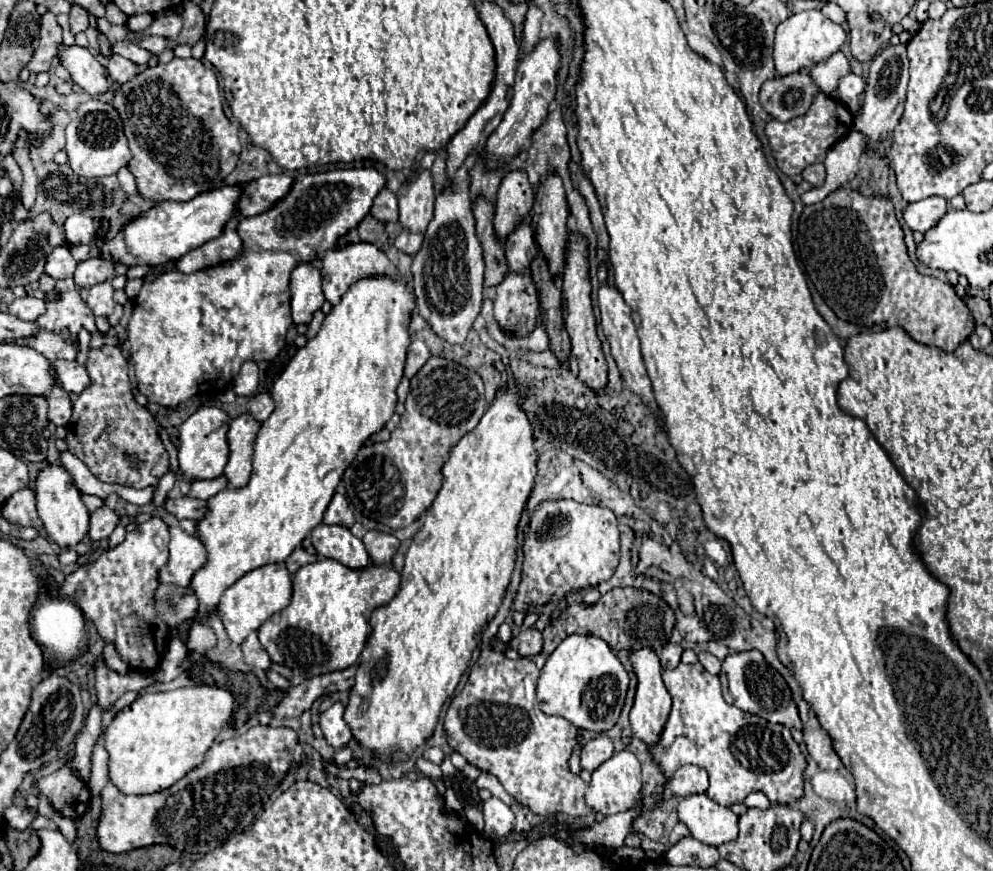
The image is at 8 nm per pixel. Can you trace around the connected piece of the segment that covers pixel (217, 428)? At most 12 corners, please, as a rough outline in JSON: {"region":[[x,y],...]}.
{"region":[[201,406],[179,426],[187,480],[223,476],[231,418]]}

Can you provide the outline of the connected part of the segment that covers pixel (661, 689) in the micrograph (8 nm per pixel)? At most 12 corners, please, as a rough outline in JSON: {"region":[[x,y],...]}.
{"region":[[651,648],[631,654],[637,694],[629,720],[647,746],[661,738],[671,696]]}

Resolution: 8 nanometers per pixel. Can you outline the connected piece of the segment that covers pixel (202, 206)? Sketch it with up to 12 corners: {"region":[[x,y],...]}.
{"region":[[239,186],[161,202],[99,256],[157,266],[221,234]]}

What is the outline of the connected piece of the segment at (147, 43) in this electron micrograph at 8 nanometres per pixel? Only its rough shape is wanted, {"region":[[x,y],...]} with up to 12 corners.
{"region":[[151,36],[139,42],[151,54],[171,48],[171,40]]}

